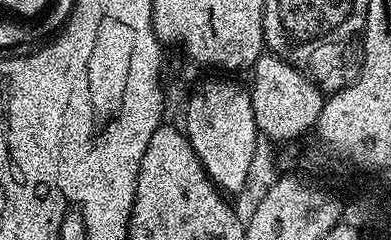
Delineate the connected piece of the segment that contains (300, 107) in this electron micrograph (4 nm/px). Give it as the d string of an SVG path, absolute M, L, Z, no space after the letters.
M263 53L253 64L251 74L254 75L251 84L254 121L264 138L282 144L300 140L304 131L312 132L316 128L326 96L307 78L305 72L292 67L278 55Z

